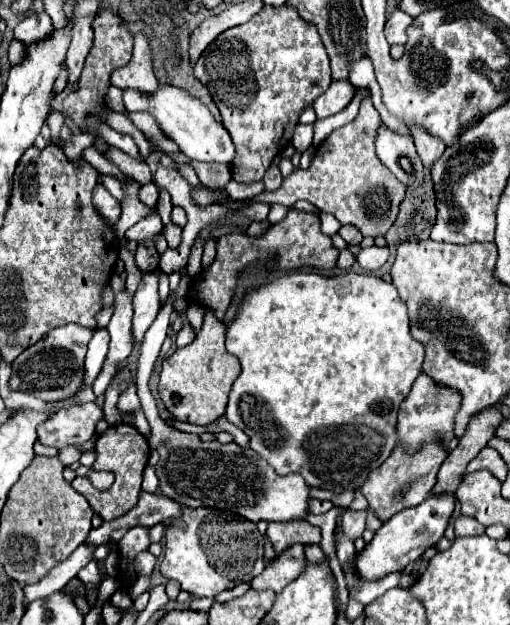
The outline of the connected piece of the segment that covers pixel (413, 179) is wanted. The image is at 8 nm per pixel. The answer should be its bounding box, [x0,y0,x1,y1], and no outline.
[376,124,424,186]

